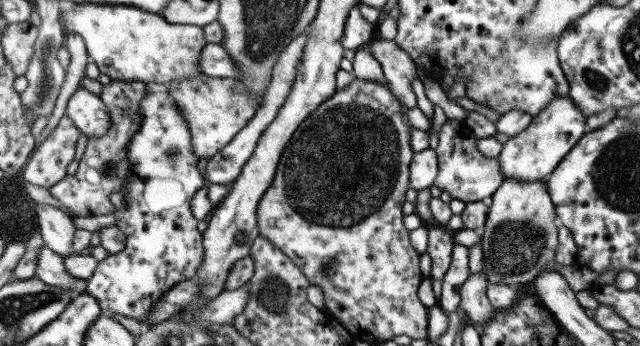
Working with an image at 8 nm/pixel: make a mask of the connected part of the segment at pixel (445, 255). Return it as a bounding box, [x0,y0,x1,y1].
[427,227,454,280]

